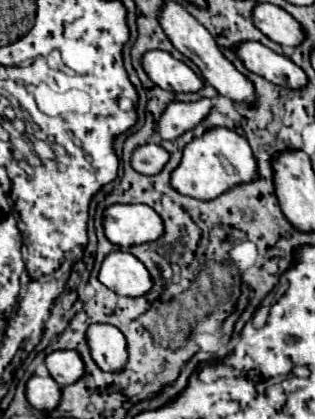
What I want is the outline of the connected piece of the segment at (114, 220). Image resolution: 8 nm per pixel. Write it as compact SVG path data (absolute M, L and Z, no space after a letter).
M114 204L104 212L104 232L112 244L130 248L158 240L164 222L146 204Z

